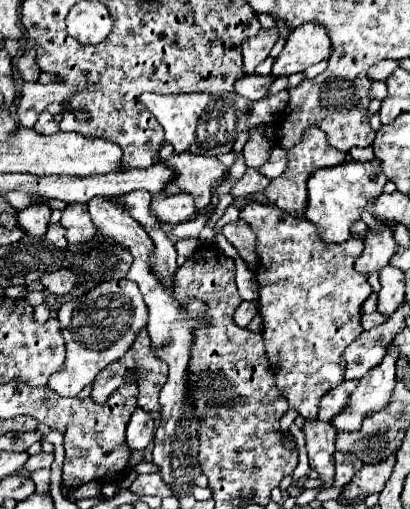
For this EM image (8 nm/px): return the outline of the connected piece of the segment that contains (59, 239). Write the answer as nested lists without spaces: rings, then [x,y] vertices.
[[[57,222],[57,224],[51,224],[51,226],[49,226],[49,230],[47,230],[45,238],[47,238],[49,242],[53,242],[55,246],[59,246],[59,248],[65,248],[65,246],[67,246],[65,230],[63,230],[63,226],[61,226],[59,222]]]

